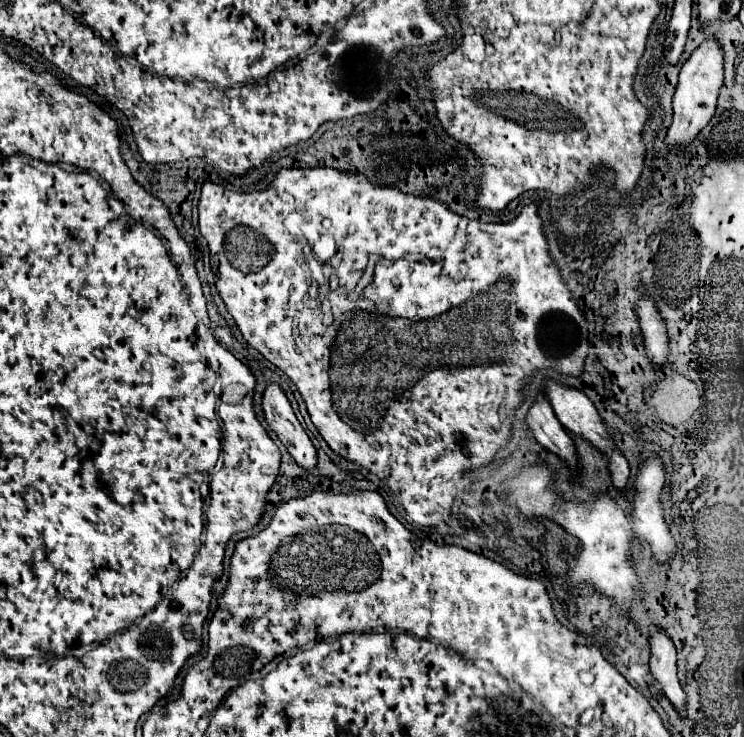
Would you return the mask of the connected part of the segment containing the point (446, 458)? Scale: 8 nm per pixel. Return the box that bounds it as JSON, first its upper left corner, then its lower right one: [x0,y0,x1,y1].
[199,167,589,527]

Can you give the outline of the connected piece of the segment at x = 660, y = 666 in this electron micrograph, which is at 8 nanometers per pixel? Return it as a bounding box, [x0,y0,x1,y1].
[649,627,685,711]

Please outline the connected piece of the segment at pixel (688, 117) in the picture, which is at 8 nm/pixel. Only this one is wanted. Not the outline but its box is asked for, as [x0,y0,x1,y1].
[665,39,723,149]

